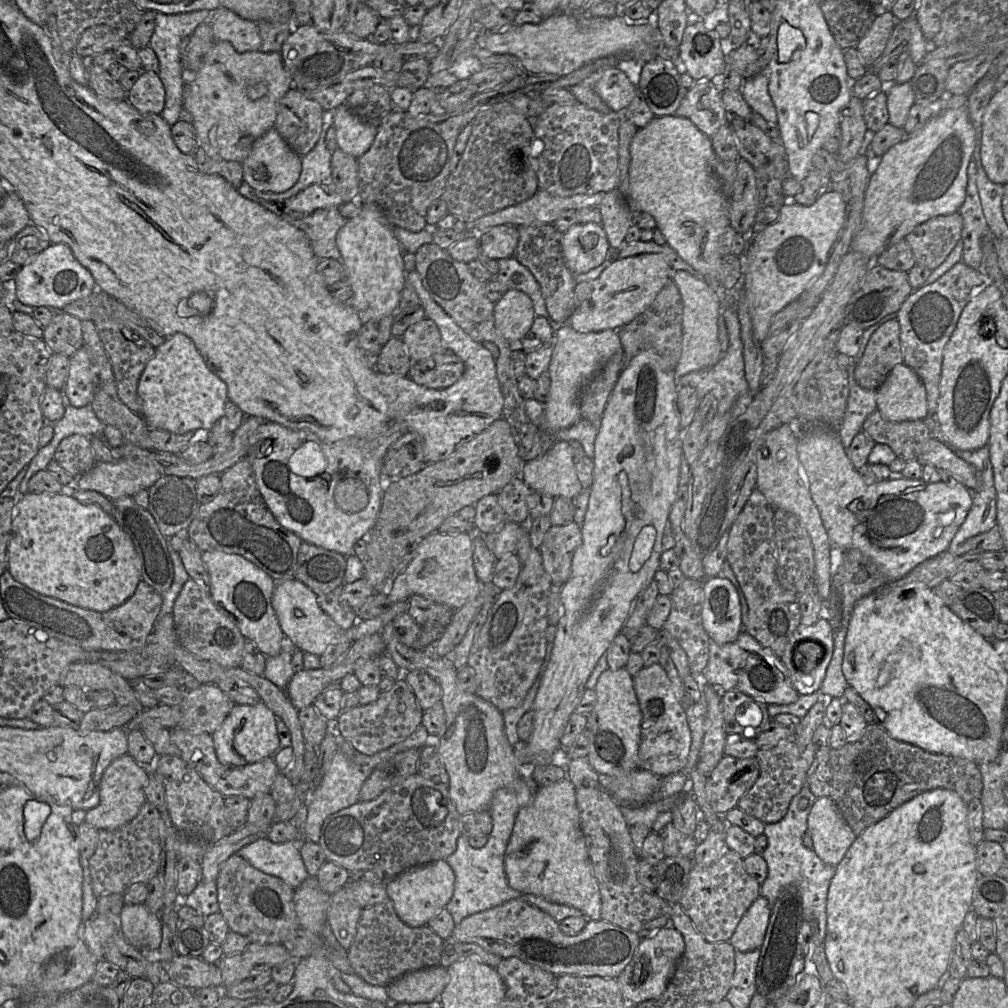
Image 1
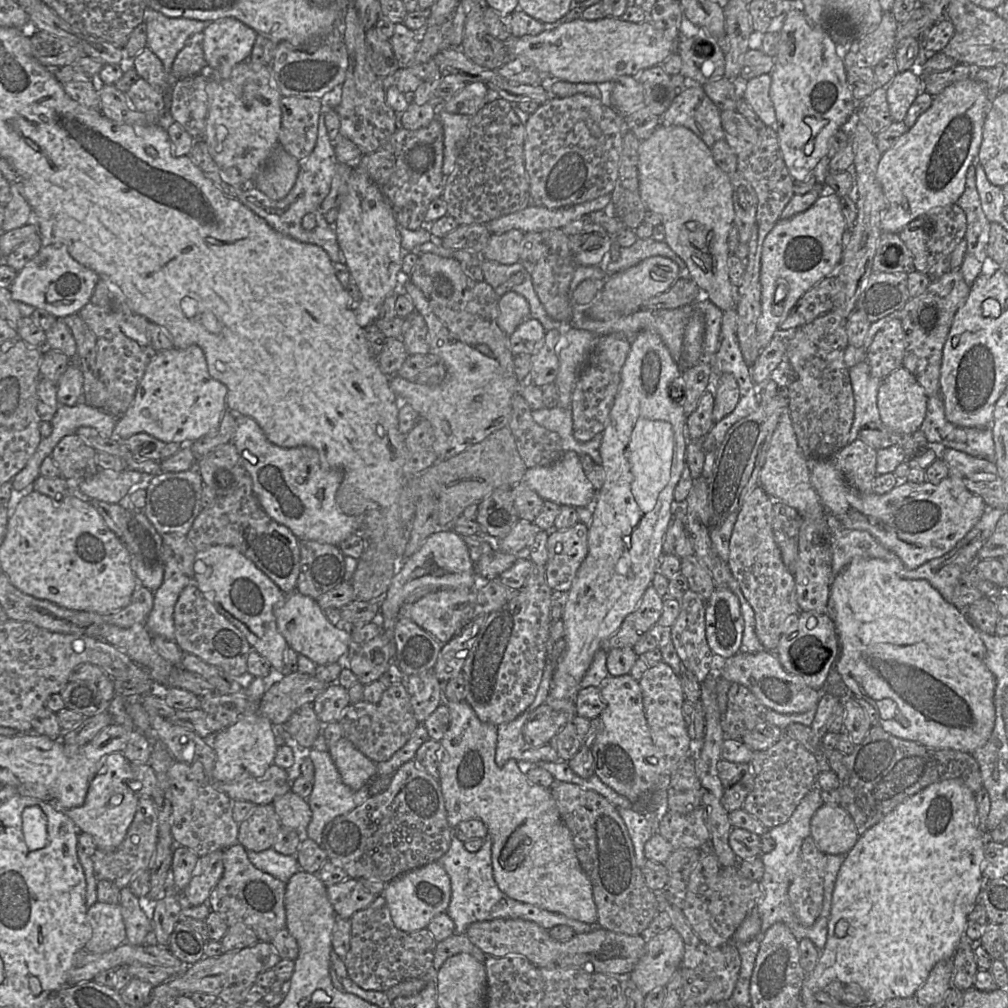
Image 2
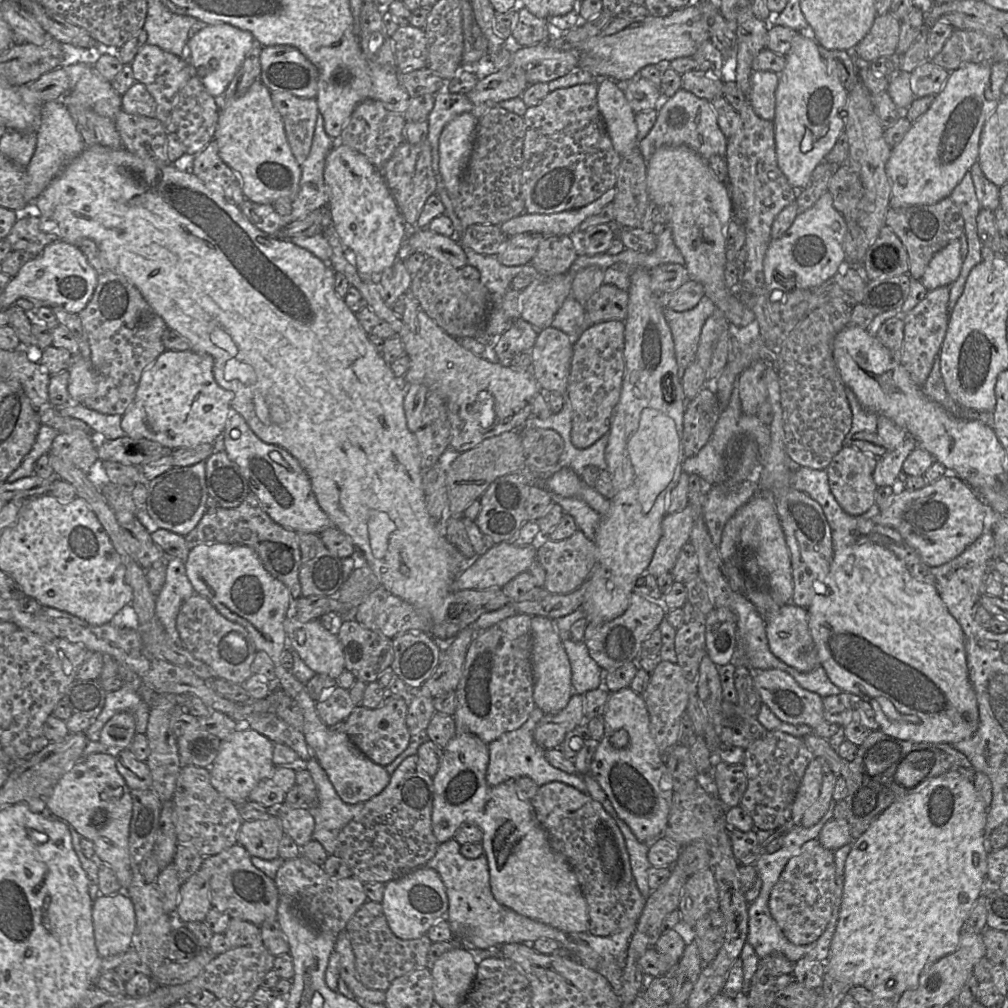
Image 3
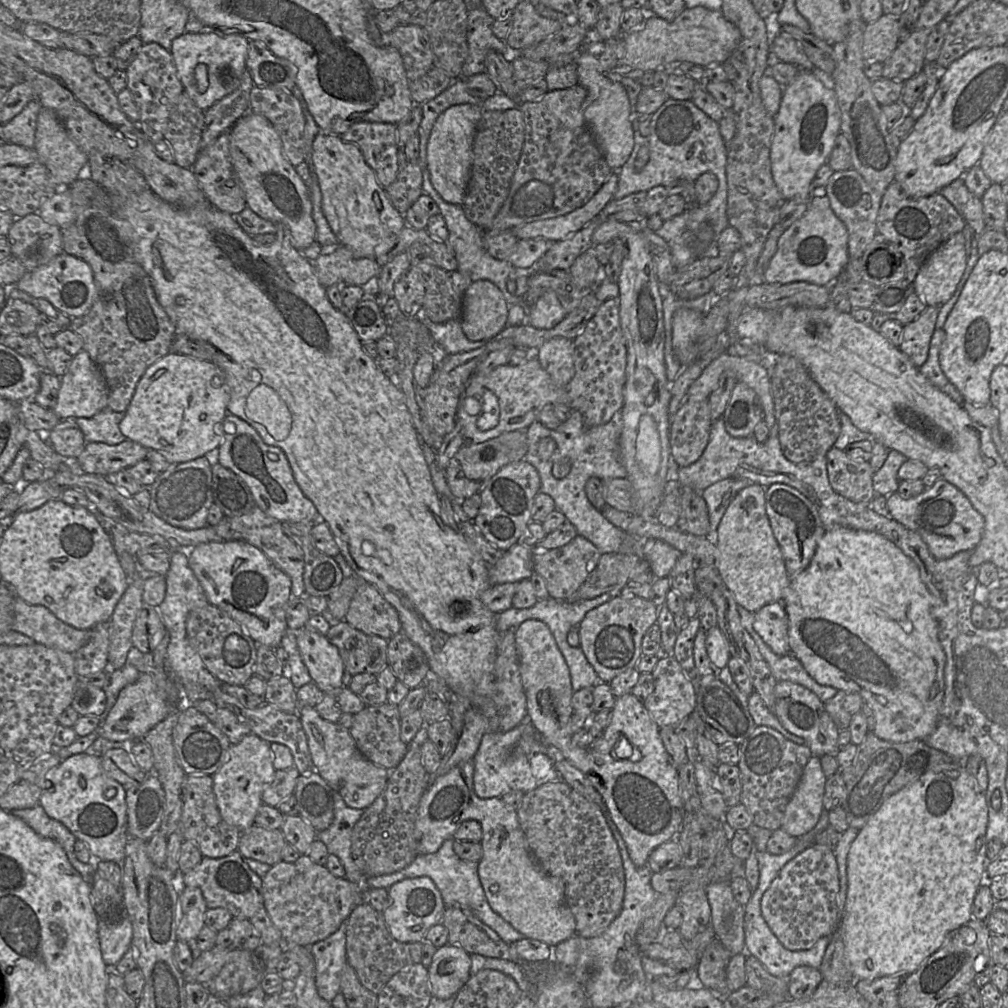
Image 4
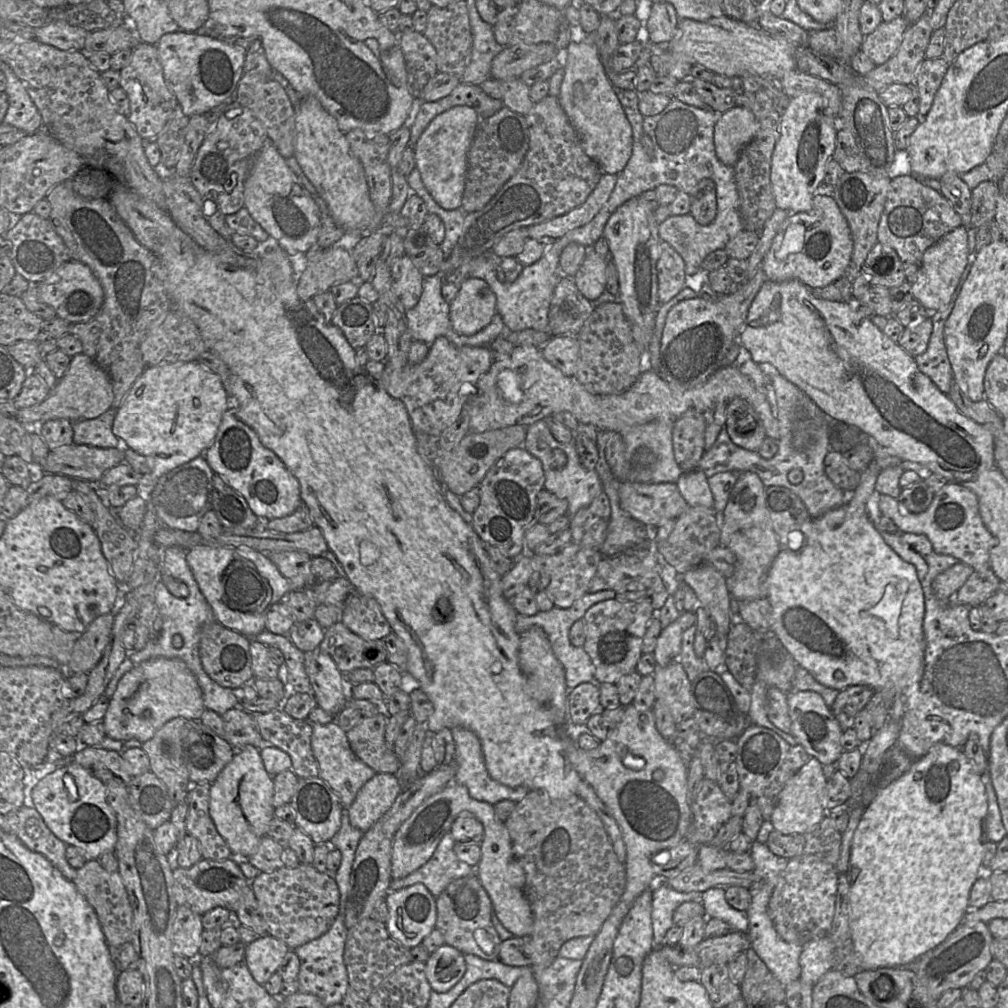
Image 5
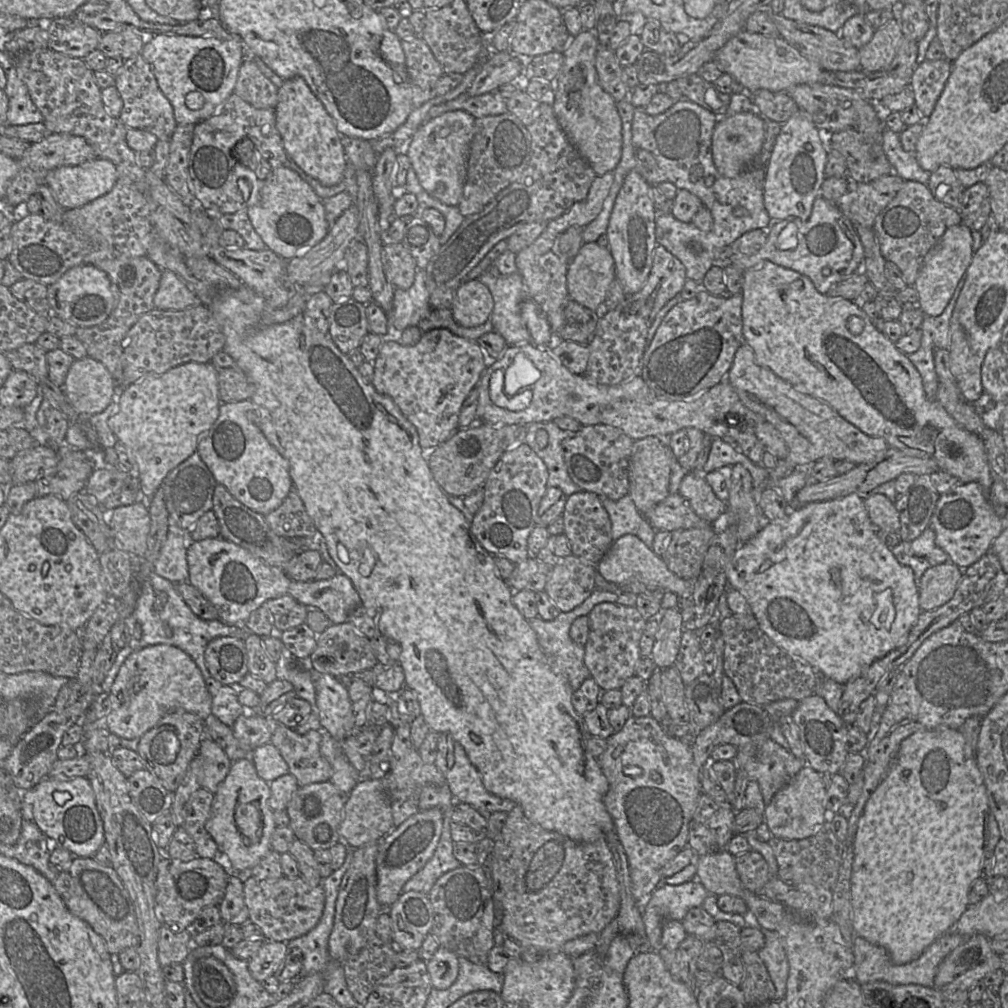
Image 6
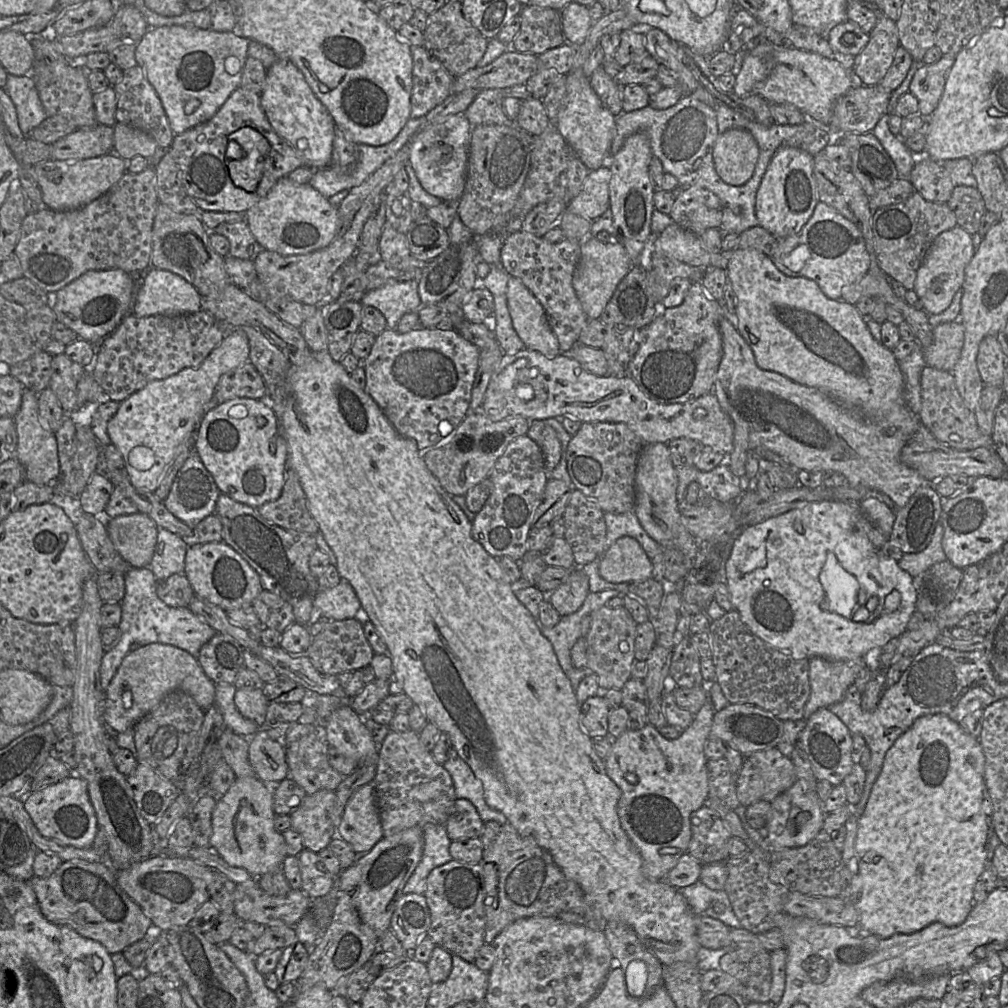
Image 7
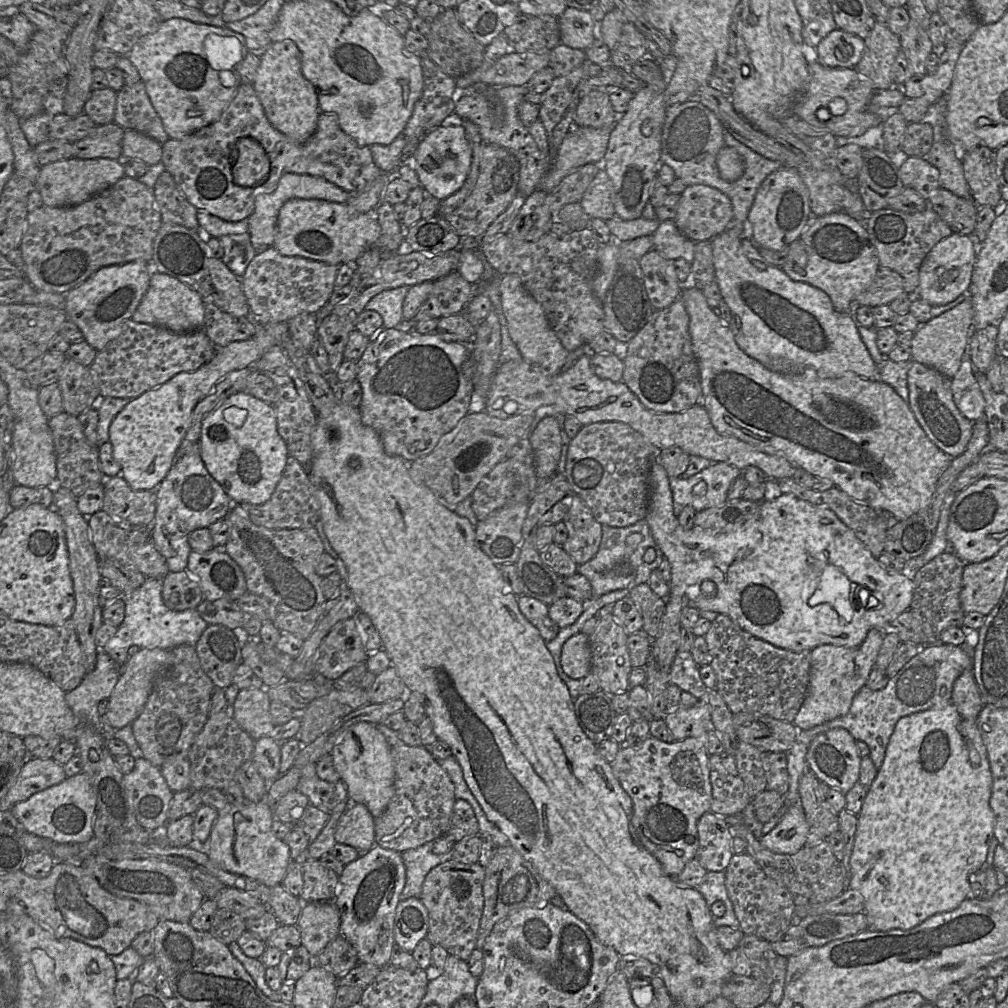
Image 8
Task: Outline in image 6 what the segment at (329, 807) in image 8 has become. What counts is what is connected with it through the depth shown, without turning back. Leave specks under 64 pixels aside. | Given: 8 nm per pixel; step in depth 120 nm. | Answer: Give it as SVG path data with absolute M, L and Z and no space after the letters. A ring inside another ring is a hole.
M278 722L271 743L278 748L298 786L329 781L333 769L320 753L322 727L299 734L294 728Z

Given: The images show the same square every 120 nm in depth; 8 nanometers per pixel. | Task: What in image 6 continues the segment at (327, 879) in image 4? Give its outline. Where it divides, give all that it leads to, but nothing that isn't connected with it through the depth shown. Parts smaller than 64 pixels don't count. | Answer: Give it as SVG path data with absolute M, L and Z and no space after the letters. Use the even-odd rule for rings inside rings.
M249 876L244 881L244 902L249 921L260 927L266 940L288 942L311 931L319 922L325 905L323 886L311 886L301 876L266 881Z

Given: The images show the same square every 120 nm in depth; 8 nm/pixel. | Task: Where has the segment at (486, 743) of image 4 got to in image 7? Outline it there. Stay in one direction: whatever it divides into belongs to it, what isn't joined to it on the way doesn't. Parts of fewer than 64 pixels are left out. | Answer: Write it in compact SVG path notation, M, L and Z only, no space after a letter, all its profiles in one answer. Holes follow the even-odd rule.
M454 747L443 767L452 778L456 799L470 801L484 823L495 821L502 826L507 822L504 814L487 805L482 782L476 778L469 765L459 757Z

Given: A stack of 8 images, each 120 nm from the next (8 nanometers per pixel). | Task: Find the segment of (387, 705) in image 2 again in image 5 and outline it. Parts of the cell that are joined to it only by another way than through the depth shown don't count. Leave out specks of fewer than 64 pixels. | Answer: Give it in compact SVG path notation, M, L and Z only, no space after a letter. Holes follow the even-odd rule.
M380 712L364 717L355 727L346 732L353 753L376 773L396 774L400 760L393 749L386 746L385 729L390 716Z

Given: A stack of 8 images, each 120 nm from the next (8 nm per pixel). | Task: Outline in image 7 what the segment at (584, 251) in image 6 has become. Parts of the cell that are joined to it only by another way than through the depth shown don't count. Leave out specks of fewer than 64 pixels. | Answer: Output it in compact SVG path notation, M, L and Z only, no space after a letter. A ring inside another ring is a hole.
M595 237L581 241L580 259L573 273L572 284L589 319L598 319L617 285L634 265L621 242L603 243Z

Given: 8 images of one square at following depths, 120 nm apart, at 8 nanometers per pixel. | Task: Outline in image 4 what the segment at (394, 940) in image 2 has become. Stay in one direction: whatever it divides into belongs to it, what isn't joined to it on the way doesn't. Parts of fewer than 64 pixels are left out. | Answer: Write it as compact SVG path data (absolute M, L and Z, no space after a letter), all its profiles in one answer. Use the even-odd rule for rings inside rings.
M367 901L357 904L347 918L346 956L361 984L377 994L390 978L403 968L421 963L423 942L401 943L390 934L383 914Z

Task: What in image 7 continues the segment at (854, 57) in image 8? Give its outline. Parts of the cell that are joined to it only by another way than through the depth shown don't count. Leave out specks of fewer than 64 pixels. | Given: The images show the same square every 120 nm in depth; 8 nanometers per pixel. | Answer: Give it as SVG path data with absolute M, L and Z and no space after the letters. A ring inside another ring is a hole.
M852 21L835 26L829 34L828 42L835 53L834 59L850 62L869 42L869 35Z

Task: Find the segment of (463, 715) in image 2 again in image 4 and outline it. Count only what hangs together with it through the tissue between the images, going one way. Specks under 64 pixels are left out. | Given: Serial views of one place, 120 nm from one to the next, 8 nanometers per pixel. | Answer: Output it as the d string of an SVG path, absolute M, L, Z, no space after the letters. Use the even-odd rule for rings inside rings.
M470 759L438 777L423 794L415 820L414 837L419 855L435 853L442 843L451 838L458 827L467 820L476 820L482 827L482 858L478 863L478 875L489 905L505 921L525 938L535 939L549 946L575 935L576 922L565 898L565 884L559 877L546 873L533 857L520 827L517 811L506 805L500 797L481 799L474 792L474 762Z

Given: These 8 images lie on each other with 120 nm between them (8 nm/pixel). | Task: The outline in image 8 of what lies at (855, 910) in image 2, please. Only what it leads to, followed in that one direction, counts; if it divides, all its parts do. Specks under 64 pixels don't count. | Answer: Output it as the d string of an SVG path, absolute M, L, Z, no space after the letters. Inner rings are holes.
M952 703L944 708L931 708L916 712L899 719L889 739L885 757L877 775L867 788L860 813L857 816L857 828L850 857L849 887L861 893L864 898L864 913L869 929L887 931L891 929L910 929L937 913L957 908L971 895L969 876L986 866L990 843L994 838L995 816L990 807L992 793L992 772L987 749L977 727L977 721L962 717Z

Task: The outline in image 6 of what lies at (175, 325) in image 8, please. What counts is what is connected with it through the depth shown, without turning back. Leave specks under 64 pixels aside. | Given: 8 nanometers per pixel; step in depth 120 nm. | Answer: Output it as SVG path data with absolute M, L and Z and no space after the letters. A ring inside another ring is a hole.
M162 270L153 303L154 308L159 310L183 310L198 302L194 292L178 276Z

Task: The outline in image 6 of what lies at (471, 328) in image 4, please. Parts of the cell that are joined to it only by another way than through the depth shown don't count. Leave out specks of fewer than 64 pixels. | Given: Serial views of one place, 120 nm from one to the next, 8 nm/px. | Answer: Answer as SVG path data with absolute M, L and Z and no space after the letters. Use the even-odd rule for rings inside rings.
M478 279L463 283L455 292L452 314L463 327L473 328L484 324L491 318L493 309L493 296Z

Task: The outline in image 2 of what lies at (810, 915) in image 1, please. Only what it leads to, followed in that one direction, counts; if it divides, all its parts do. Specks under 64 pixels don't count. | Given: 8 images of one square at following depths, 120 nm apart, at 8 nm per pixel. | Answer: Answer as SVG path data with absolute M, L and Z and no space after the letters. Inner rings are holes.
M813 786L801 799L790 818L784 824L767 830L768 836L775 842L775 847L772 851L760 855L760 859L764 865L764 873L759 881L761 895L756 902L755 908L761 919L762 934L776 922L782 922L790 929L797 941L800 942L802 939L808 938L822 951L827 941L833 890L838 871L845 859L845 855L825 854L826 866L823 878L822 910L812 926L804 927L799 923L788 896L788 888L797 875L802 843L806 837L811 835L811 818L816 810L824 804L820 791L821 788L819 786Z

